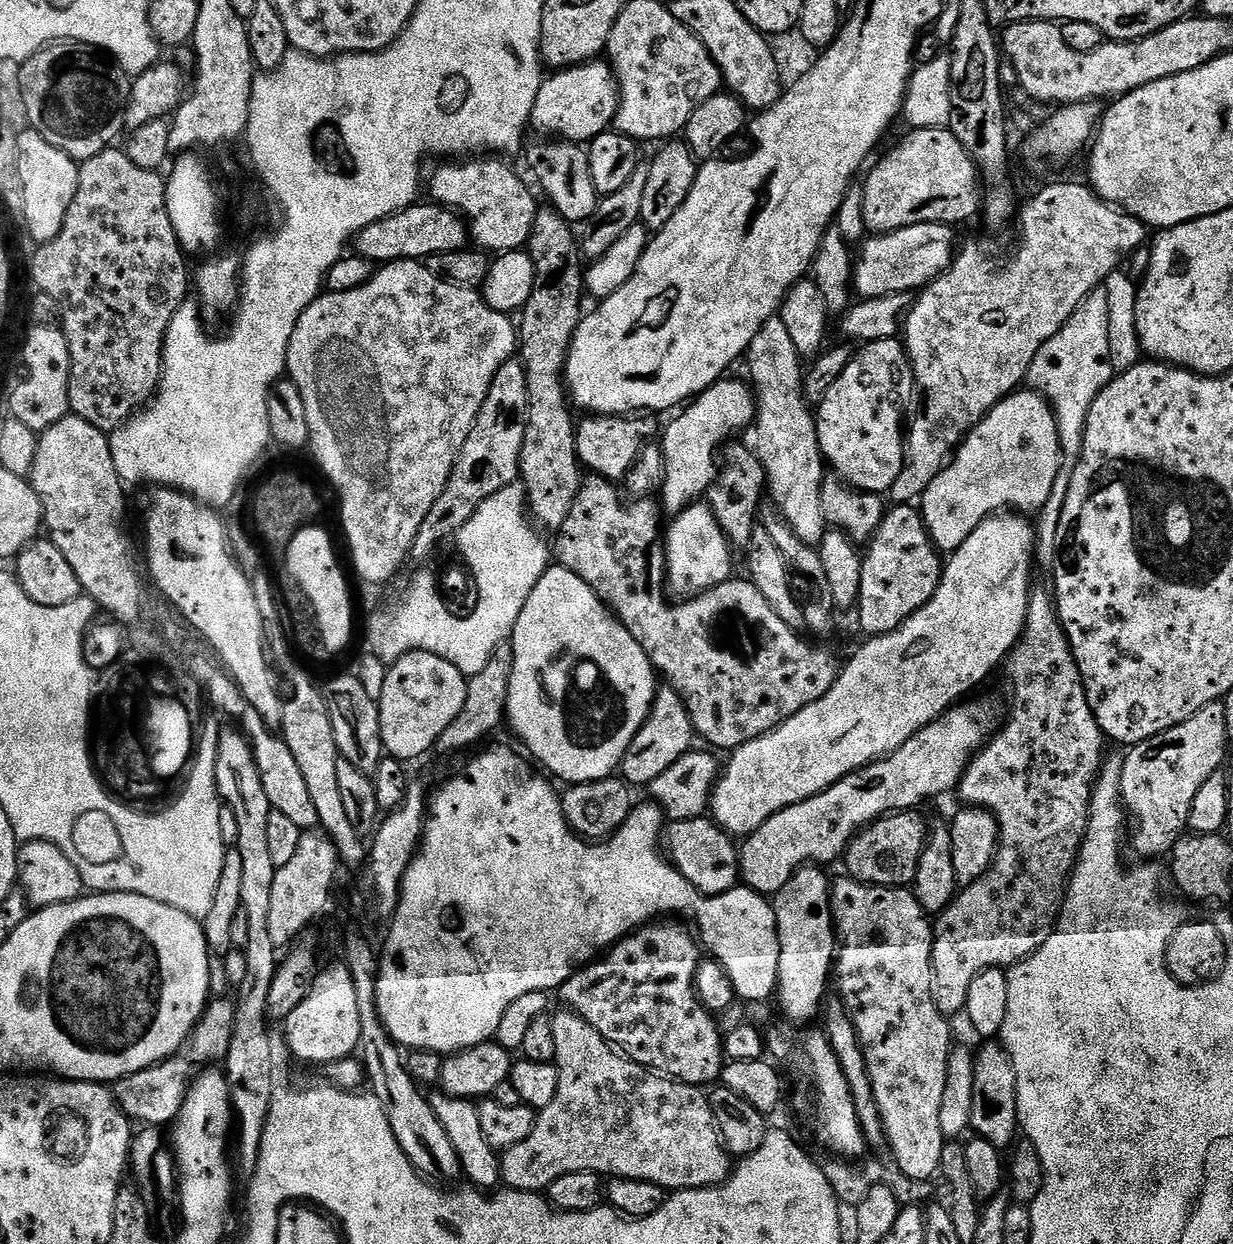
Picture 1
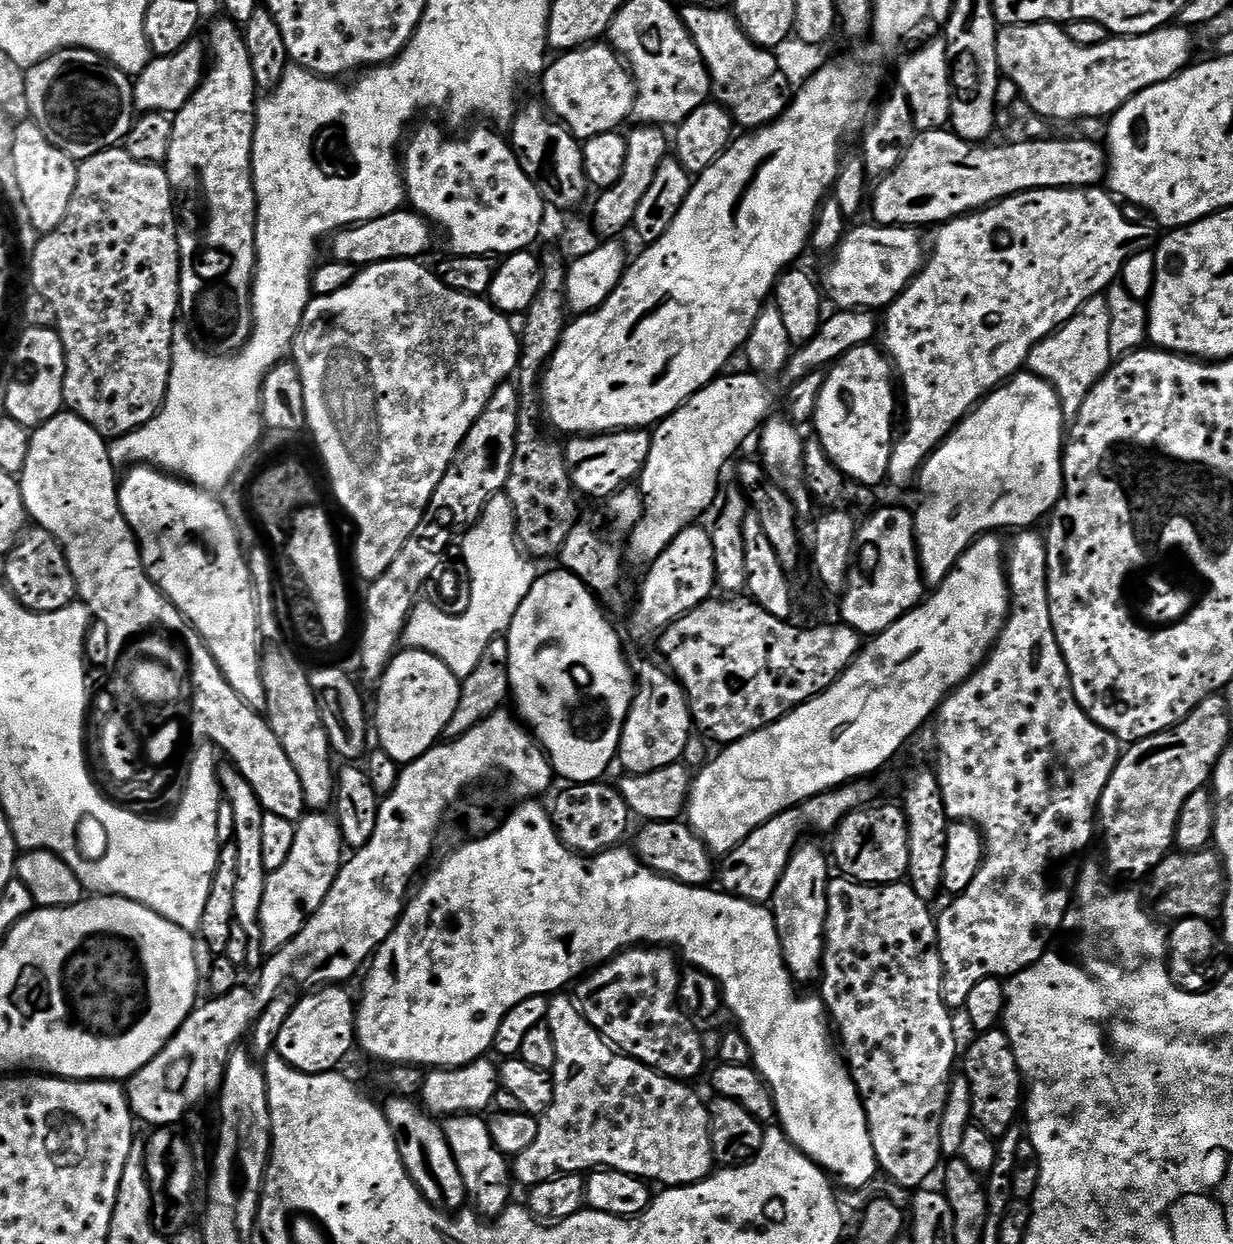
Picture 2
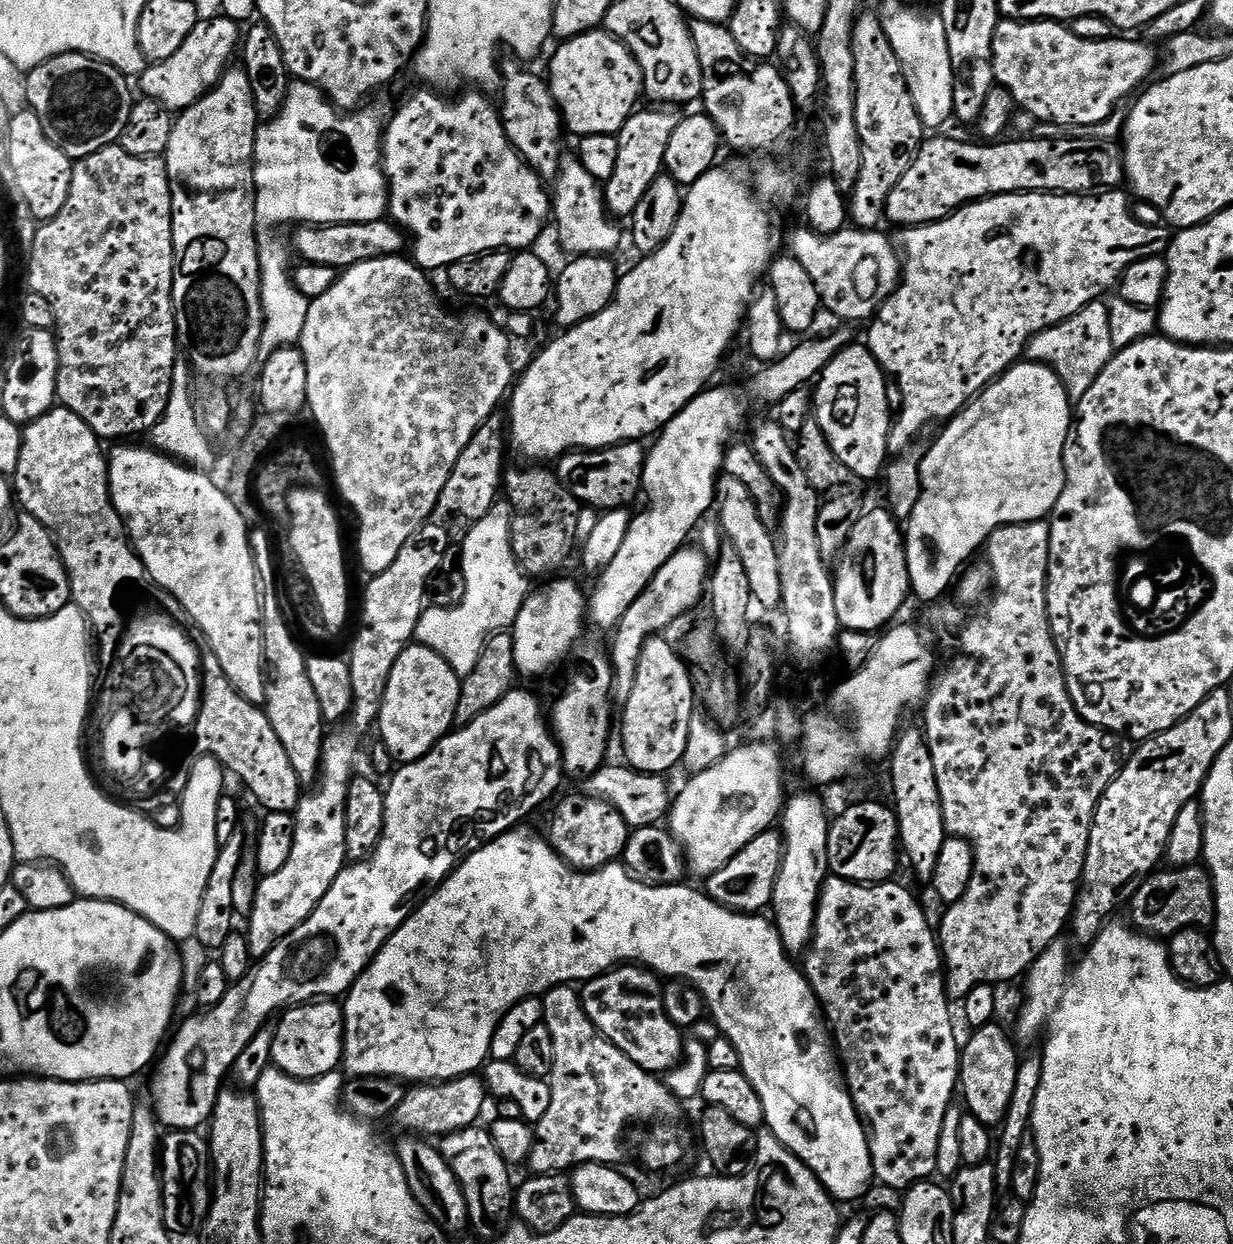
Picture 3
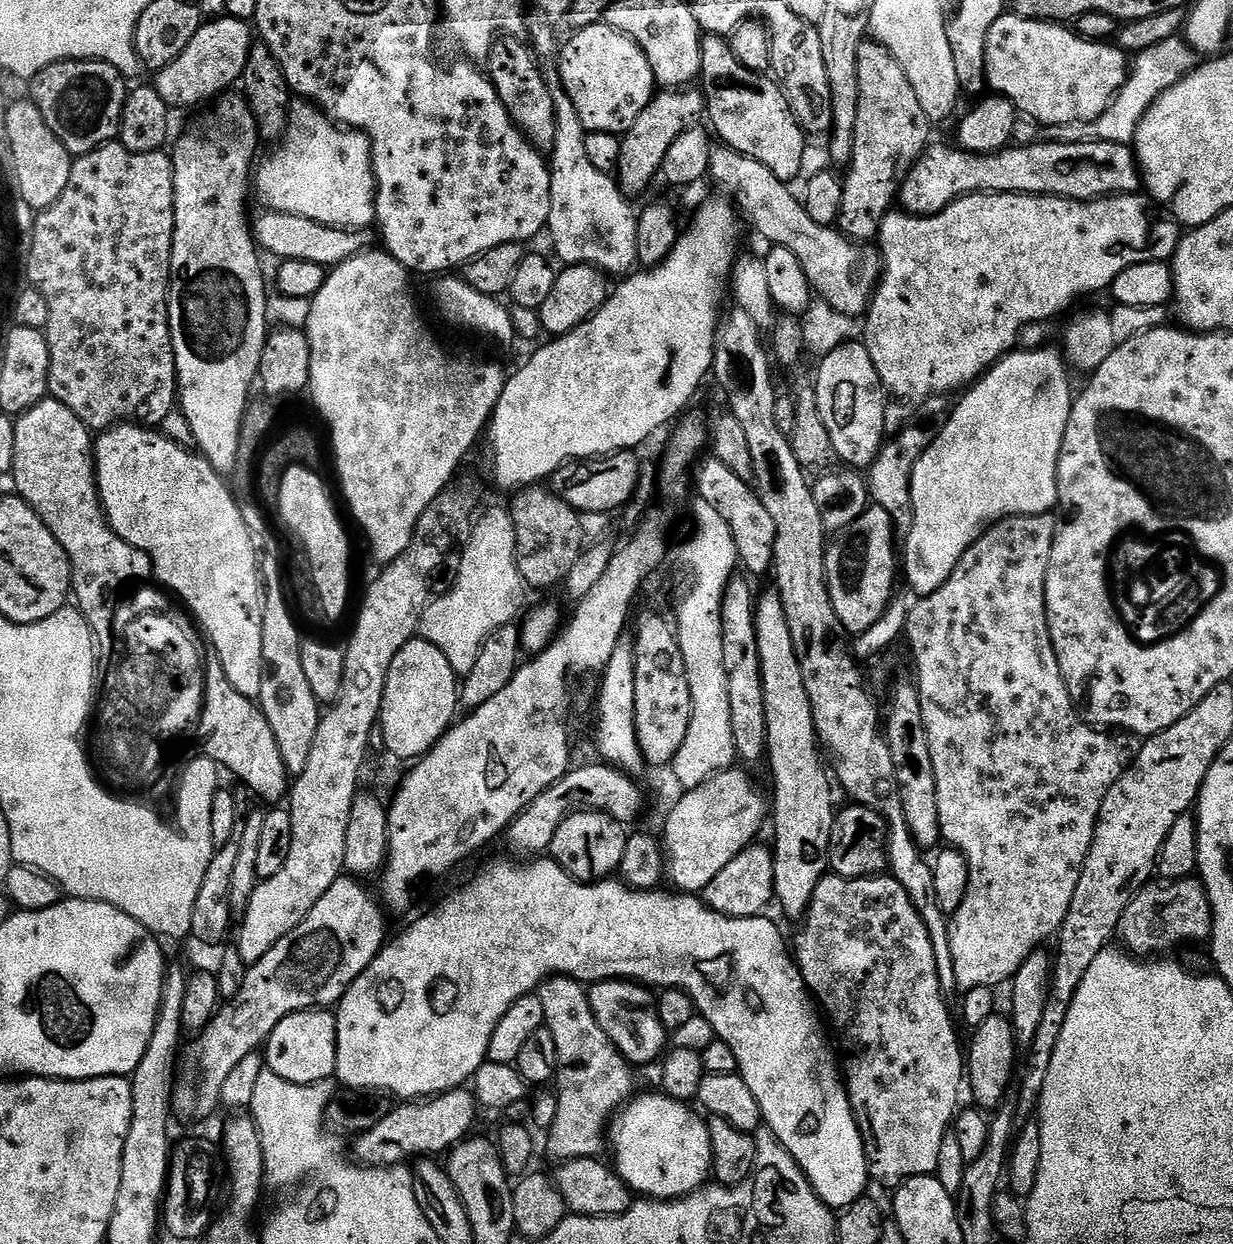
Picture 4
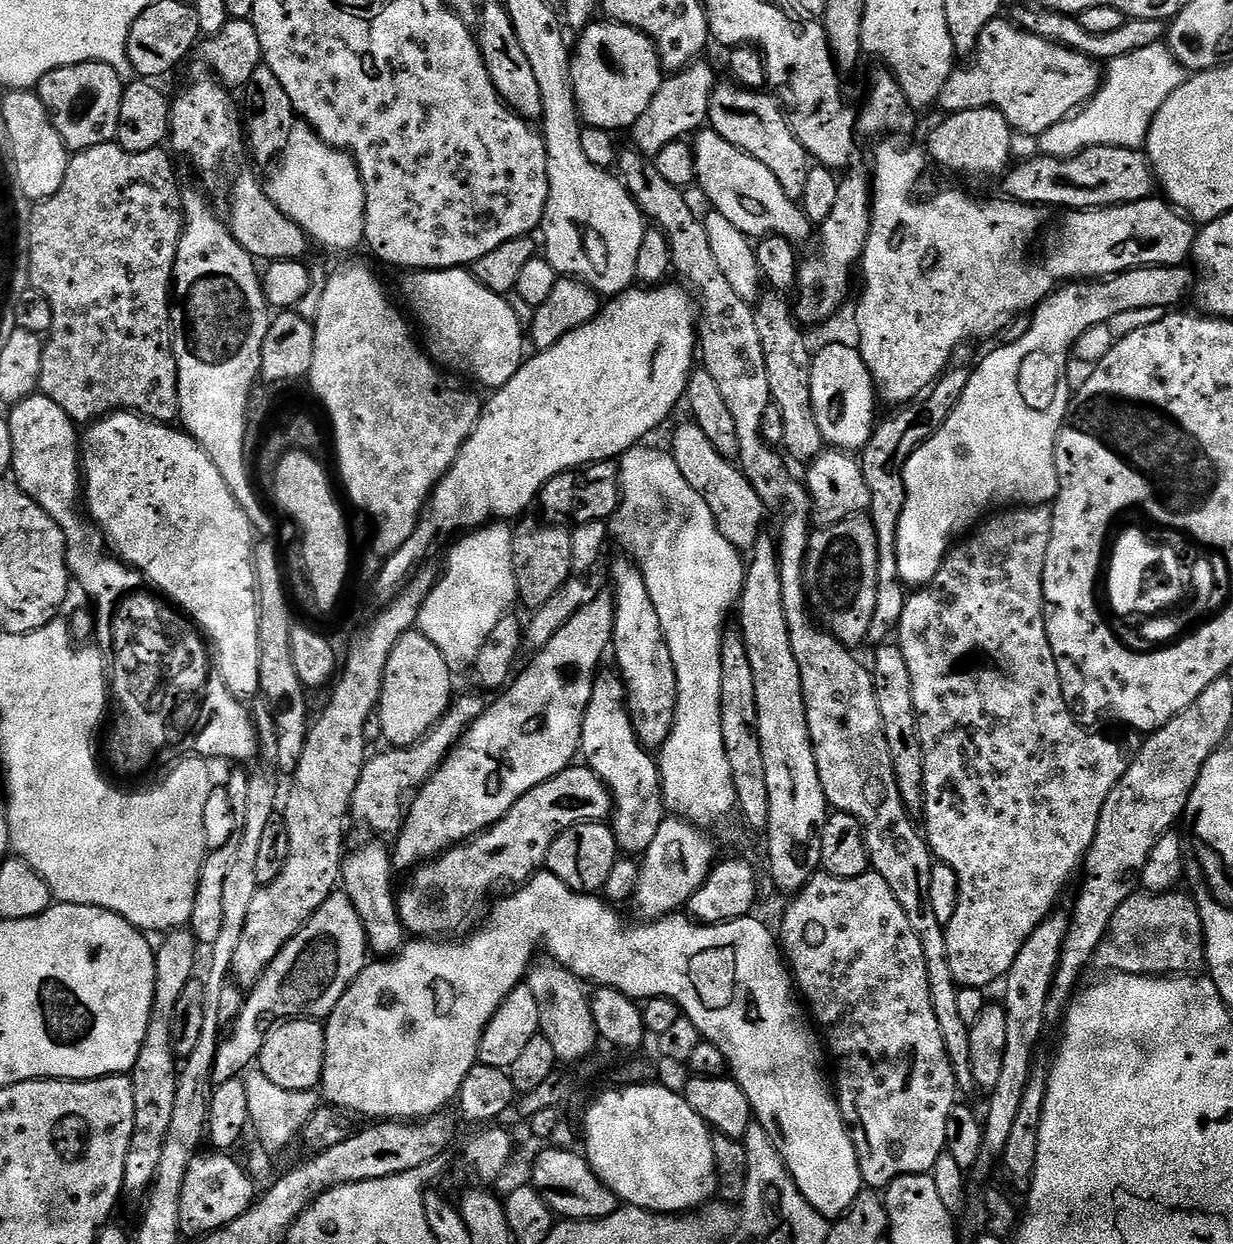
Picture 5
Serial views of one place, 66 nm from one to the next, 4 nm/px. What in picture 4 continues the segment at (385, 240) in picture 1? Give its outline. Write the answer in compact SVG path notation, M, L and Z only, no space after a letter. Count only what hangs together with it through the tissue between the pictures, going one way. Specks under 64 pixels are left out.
M264 210L260 217L250 224L253 237L265 253L277 256L277 261L297 260L298 262L314 262L325 270L331 270L350 258L359 256L373 247L371 231L353 230L351 228L333 228L319 224L310 218L302 218L285 212Z

